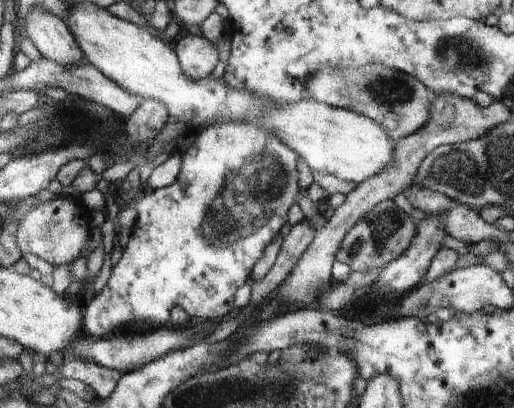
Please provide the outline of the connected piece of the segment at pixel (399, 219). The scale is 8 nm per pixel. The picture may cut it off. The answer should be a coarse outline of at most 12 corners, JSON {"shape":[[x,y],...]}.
{"shape":[[385,200],[348,231],[337,261],[352,272],[389,266],[417,221]]}

